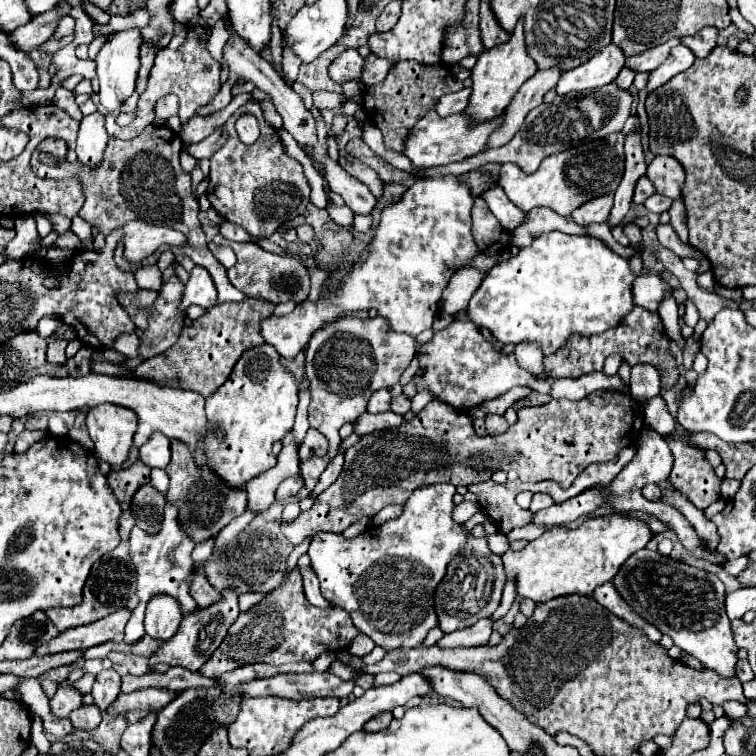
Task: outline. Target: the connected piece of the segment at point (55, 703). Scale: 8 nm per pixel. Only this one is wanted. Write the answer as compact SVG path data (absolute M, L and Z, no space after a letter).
M58 686L54 698L50 698L50 708L58 718L66 718L80 704L82 704L82 694L74 686Z

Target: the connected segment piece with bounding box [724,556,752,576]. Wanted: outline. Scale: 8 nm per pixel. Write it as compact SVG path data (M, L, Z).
M742 556L742 558L738 558L736 562L734 562L734 560L726 562L726 564L724 564L724 570L730 572L730 574L734 574L734 576L738 576L738 574L746 568L746 564L752 564L752 560L750 560L748 556Z

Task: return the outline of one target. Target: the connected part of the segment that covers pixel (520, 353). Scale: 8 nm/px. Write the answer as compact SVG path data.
M518 344L516 346L516 362L530 374L538 376L542 372L542 350L538 348L538 344Z

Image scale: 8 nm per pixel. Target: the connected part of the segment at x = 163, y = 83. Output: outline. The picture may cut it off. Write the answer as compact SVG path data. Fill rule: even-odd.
M184 28L178 36L172 38L172 42L166 48L162 48L156 54L154 66L150 70L148 88L140 94L140 100L138 100L136 120L126 128L121 128L116 124L115 117L108 115L105 117L105 126L110 136L122 140L136 138L146 126L154 122L154 104L158 96L164 96L164 94L176 94L180 98L180 120L182 124L186 124L192 116L198 114L202 106L208 106L218 92L220 92L220 62L216 62L204 48L200 48L196 42L196 36L188 28Z

